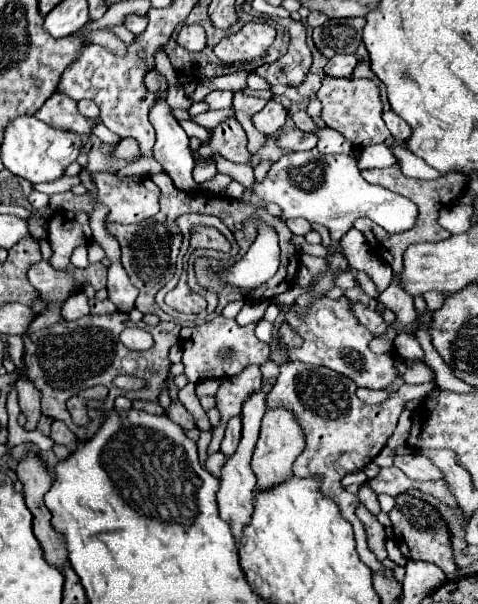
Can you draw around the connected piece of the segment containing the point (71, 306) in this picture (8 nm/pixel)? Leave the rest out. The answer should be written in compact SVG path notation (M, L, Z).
M83 291L69 297L63 305L63 319L67 319L67 321L77 321L77 319L81 319L83 315L89 315L89 313L91 313L89 299Z

